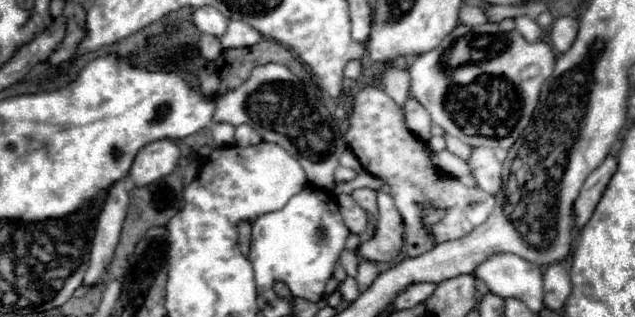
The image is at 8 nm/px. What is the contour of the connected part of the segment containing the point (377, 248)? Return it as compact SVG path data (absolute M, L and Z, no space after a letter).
M377 191L379 223L375 237L359 245L357 253L369 261L391 261L403 245L403 221L389 193Z

